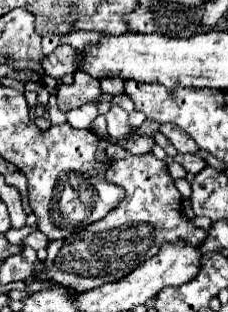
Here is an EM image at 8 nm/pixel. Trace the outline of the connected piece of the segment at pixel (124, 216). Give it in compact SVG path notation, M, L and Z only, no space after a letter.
M151 152L115 160L107 170L107 178L125 188L125 198L101 222L95 222L69 238L51 242L47 246L49 256L39 274L41 280L57 280L75 292L85 292L131 274L167 242L201 246L207 240L207 232L195 228L191 220L185 218L181 194L167 172L167 164L157 160Z

